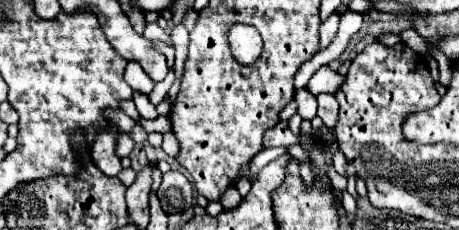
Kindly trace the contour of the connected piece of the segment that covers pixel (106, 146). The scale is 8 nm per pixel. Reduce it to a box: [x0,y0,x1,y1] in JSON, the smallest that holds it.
[92,129,122,176]

